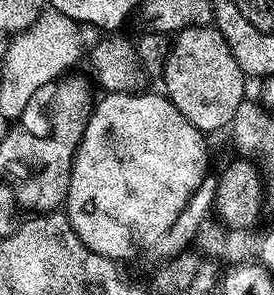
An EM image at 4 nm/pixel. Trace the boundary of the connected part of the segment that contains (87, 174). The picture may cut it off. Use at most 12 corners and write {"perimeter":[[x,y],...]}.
{"perimeter":[[103,94],[66,220],[115,261],[150,248],[208,177],[165,94]]}

